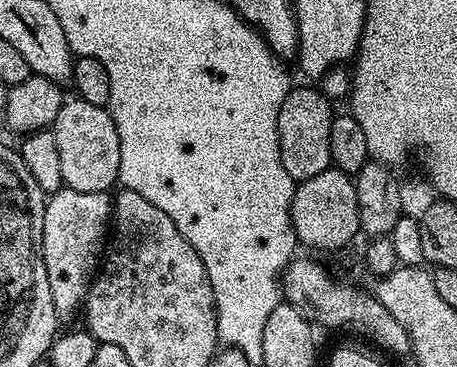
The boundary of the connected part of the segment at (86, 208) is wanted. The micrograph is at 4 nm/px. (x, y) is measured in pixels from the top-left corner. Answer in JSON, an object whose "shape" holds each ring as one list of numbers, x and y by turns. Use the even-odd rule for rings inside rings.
{"shape":[[63,187,47,199,43,214,43,261,59,319,64,320,83,307,104,256,113,216,114,202,109,193]]}

